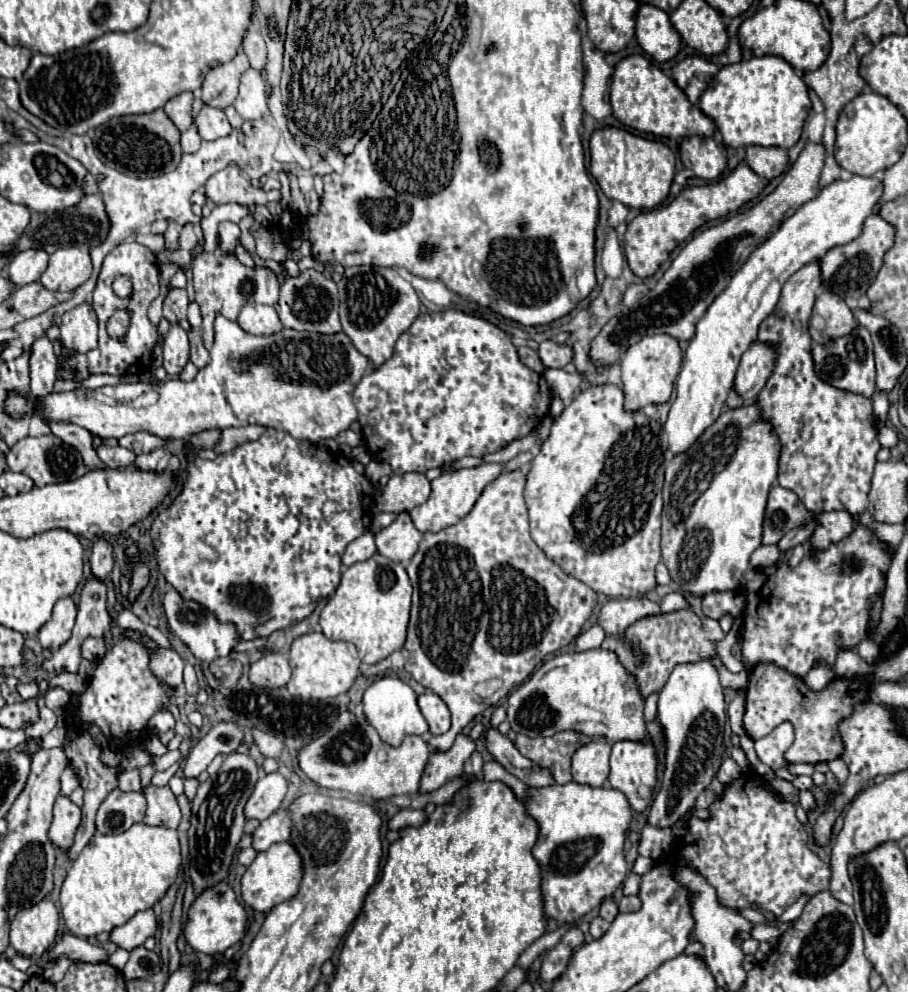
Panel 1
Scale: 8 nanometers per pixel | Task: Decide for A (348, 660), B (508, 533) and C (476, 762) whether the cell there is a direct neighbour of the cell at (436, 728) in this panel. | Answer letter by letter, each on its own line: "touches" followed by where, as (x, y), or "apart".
A: apart
B: touches (448, 710)
C: apart

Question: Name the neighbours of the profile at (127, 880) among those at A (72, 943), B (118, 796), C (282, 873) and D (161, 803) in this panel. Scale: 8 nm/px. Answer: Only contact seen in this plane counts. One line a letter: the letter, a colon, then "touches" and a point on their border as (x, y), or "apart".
A: touches (79, 936)
B: touches (119, 832)
C: apart
D: touches (159, 825)

